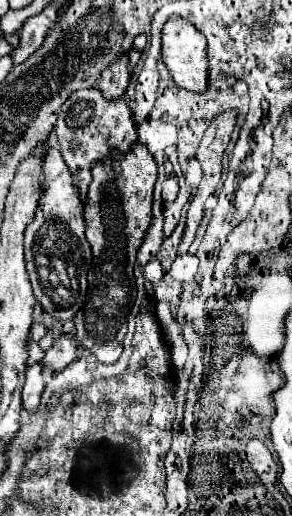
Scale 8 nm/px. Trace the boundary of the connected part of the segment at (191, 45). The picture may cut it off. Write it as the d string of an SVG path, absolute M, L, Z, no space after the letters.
M170 17L162 27L162 61L168 67L172 79L188 91L206 91L208 87L208 57L206 37L184 17Z

